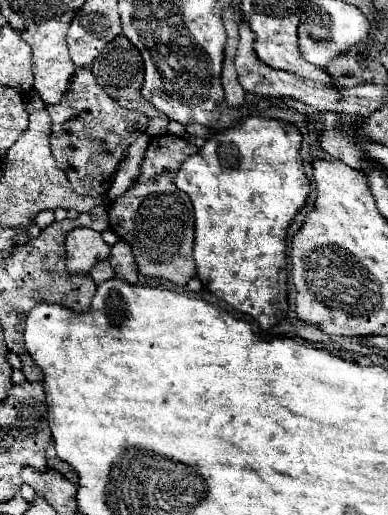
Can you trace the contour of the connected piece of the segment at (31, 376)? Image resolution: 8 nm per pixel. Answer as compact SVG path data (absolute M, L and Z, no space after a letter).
M26 354L26 358L20 358L20 360L22 360L22 370L24 370L24 376L28 382L42 380L42 370L34 364L34 360L30 360L28 354Z

